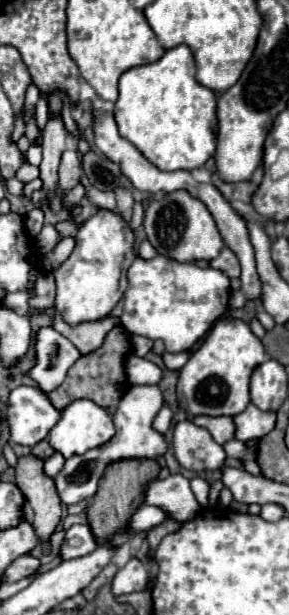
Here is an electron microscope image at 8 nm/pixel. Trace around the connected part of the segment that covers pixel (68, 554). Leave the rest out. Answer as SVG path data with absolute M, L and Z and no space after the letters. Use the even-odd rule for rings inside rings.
M73 525L69 531L65 531L61 555L63 559L75 559L95 551L97 547L99 543L95 541L95 535L91 533L89 525Z

